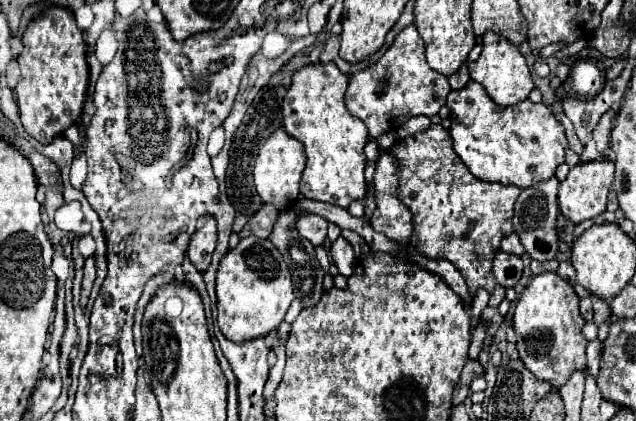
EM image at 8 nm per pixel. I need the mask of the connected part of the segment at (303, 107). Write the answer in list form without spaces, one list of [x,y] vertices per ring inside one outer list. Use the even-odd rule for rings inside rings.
[[[310,63],[294,71],[292,85],[282,101],[284,129],[304,145],[308,157],[300,181],[300,195],[344,209],[366,193],[364,145],[368,143],[366,127],[344,105],[346,87],[348,77],[336,65]]]

